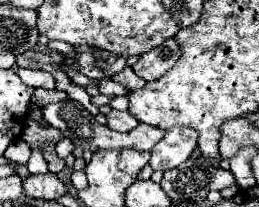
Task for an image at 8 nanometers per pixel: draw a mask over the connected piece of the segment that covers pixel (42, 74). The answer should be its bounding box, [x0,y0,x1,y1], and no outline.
[24,69,54,89]

